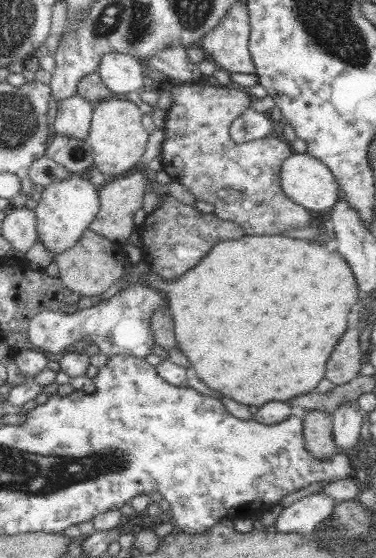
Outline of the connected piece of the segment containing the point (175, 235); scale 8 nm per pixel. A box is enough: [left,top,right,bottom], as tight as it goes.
[138,195,246,280]

